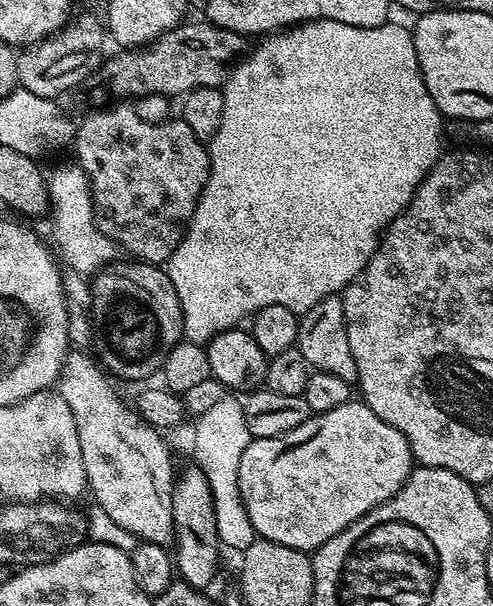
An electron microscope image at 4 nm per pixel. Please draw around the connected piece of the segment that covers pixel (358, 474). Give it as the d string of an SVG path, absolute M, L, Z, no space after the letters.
M351 400L331 412L313 414L283 436L253 438L239 462L238 488L257 536L287 548L315 552L331 536L395 497L414 466L415 459L405 437L391 424L379 420L364 401Z

